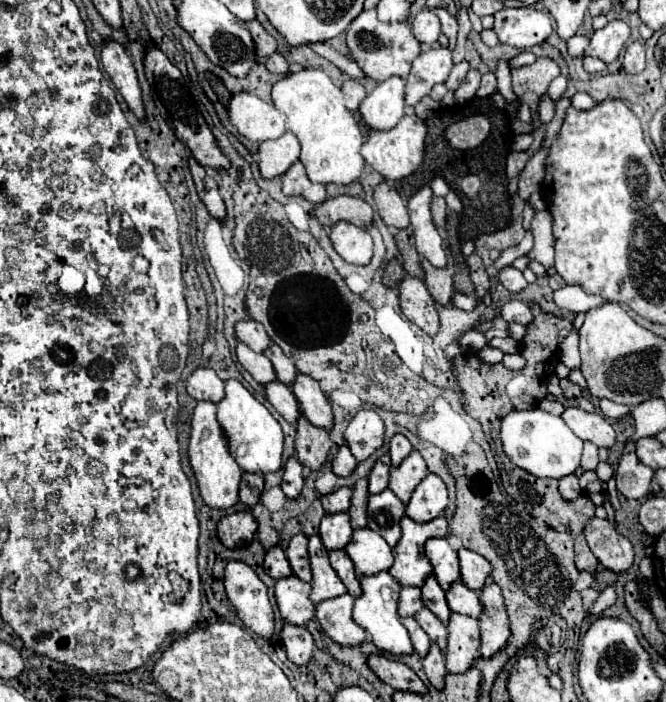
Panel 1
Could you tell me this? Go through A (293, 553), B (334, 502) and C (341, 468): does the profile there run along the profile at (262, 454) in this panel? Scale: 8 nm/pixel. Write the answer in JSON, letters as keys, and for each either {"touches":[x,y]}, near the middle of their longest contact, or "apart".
{"A":"apart","B":"apart","C":"apart"}

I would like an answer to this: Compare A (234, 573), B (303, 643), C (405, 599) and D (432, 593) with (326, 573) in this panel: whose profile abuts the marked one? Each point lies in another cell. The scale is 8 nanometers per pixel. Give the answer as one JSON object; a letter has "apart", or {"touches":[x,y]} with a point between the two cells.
{"A":"apart","B":"apart","C":"apart","D":"apart"}

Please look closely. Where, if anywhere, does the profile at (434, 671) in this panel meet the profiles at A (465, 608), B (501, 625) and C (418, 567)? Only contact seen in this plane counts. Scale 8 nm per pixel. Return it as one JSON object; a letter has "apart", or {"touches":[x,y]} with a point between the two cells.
{"A":"apart","B":"apart","C":"apart"}

